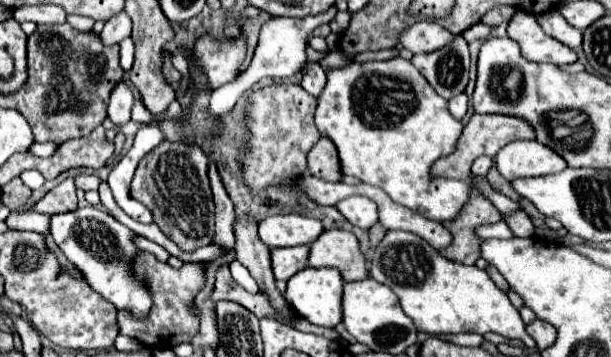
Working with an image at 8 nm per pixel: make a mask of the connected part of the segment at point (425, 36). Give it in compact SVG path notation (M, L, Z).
M420 20L414 26L404 30L404 34L400 36L400 44L414 54L428 54L428 52L436 52L448 46L452 38L456 36L448 32L446 28L442 28L438 22Z

